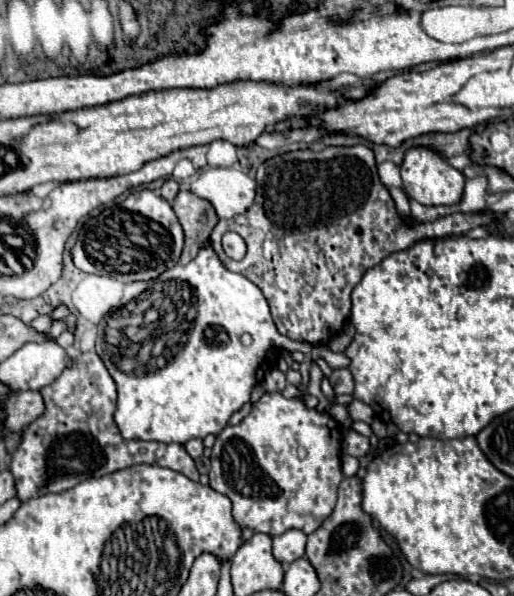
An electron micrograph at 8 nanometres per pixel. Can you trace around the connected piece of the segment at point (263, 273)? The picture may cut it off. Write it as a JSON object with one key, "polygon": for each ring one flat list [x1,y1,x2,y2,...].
{"polygon":[[365,145,299,149,285,155,277,155,259,165,255,181,257,197,253,209,247,209,245,213,241,213,241,217,233,217,233,221,225,221,229,231,235,231,245,239,245,259,233,261,231,257,227,257,223,253,221,241,211,241,211,245,229,271,245,275,263,291,279,333,289,339,305,341,311,345,327,343,331,337,337,335,343,321,349,317,353,285,361,281,365,269,371,269,389,253,407,249,421,239,461,235,473,227,481,227,493,221,493,215,487,213,455,213,435,223,407,225,397,215,389,191,381,185,377,177,373,151]]}

